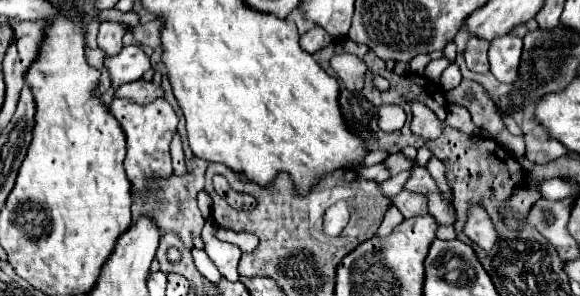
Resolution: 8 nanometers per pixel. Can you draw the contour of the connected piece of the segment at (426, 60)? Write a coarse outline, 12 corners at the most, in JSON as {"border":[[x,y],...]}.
{"border":[[420,54],[410,62],[414,74],[424,74],[432,62],[430,54]]}

